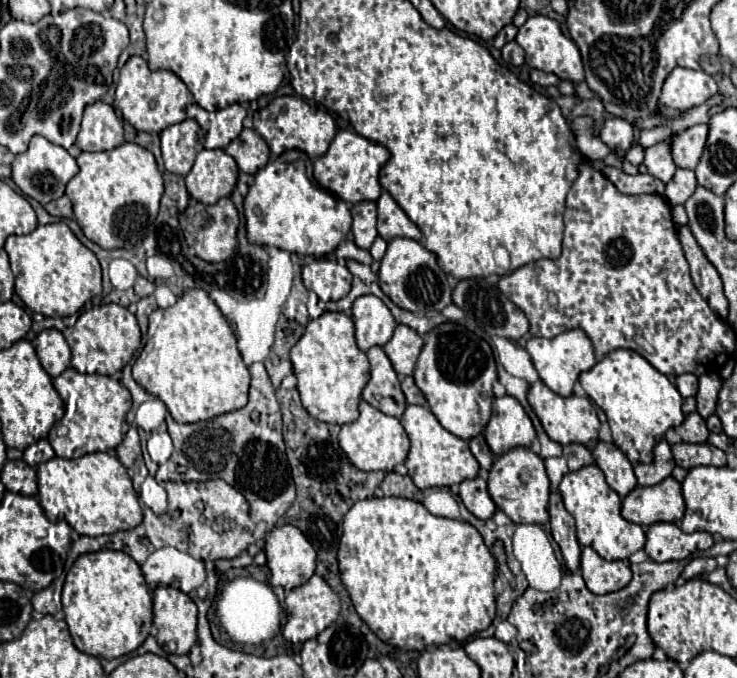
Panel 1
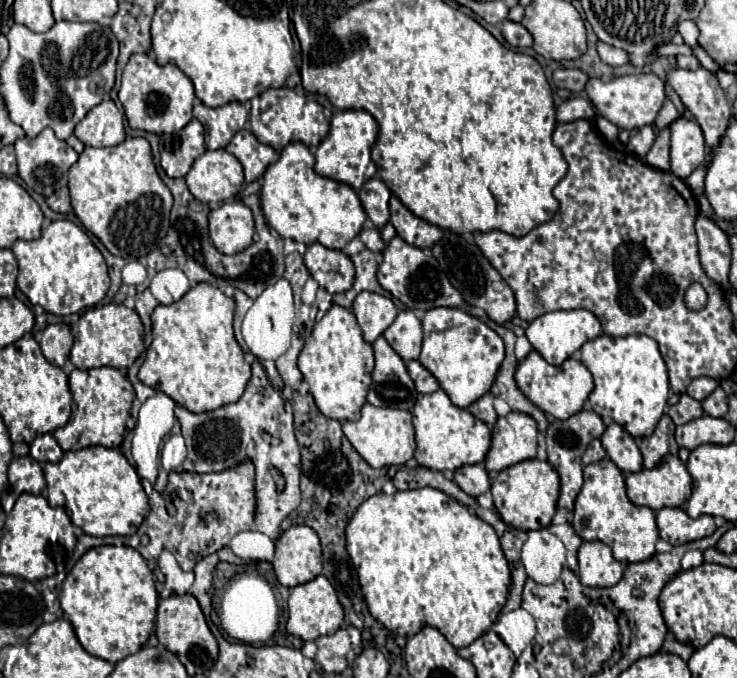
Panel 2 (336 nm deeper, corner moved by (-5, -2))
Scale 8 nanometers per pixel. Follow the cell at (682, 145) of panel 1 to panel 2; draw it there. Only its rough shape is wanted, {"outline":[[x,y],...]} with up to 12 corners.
{"outline":[[670,124],[670,172],[686,180],[706,160],[700,126]]}

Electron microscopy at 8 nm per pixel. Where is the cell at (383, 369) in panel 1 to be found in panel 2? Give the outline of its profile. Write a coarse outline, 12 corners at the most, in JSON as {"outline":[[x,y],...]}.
{"outline":[[384,336],[372,348],[368,402],[410,412],[418,392]]}

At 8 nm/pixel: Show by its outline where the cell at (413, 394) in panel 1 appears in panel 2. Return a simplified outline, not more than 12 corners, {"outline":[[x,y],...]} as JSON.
{"outline":[[410,360],[408,372],[420,394],[436,392],[438,380],[418,360]]}

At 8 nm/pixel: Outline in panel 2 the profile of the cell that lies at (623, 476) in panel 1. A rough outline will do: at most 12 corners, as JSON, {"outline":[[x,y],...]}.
{"outline":[[612,422],[600,440],[622,472],[640,472],[638,440]]}

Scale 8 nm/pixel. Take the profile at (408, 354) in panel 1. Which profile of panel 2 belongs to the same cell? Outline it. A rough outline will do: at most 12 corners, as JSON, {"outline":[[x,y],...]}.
{"outline":[[402,310],[384,332],[404,362],[422,348],[422,322]]}

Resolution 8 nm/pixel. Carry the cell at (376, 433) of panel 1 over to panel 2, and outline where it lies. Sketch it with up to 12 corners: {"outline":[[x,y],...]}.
{"outline":[[362,406],[344,436],[372,466],[404,466],[412,414]]}

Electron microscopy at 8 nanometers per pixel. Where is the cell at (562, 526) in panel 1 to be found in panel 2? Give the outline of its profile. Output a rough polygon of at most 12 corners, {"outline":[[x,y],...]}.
{"outline":[[592,410],[546,428],[548,462],[560,474],[560,508],[582,488],[582,454],[606,430]]}

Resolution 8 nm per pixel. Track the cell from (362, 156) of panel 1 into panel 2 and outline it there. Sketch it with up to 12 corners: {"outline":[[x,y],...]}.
{"outline":[[340,110],[316,148],[314,170],[358,190],[376,174],[378,124]]}

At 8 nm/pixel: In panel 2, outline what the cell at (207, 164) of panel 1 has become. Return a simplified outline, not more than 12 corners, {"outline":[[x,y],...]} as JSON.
{"outline":[[206,150],[186,174],[200,202],[230,200],[244,184],[242,164]]}

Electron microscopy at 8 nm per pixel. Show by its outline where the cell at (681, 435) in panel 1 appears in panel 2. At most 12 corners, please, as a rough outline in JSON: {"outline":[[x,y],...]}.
{"outline":[[688,394],[668,408],[674,424],[702,416],[702,406]]}

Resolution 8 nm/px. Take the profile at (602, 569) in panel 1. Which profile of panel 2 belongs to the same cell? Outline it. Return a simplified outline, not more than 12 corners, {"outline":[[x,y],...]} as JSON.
{"outline":[[582,542],[578,576],[584,586],[620,582],[622,562],[604,542]]}

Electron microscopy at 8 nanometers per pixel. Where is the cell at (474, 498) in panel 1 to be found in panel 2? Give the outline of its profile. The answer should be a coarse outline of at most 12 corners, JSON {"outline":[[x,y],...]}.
{"outline":[[484,462],[454,472],[454,482],[470,496],[490,490]]}

